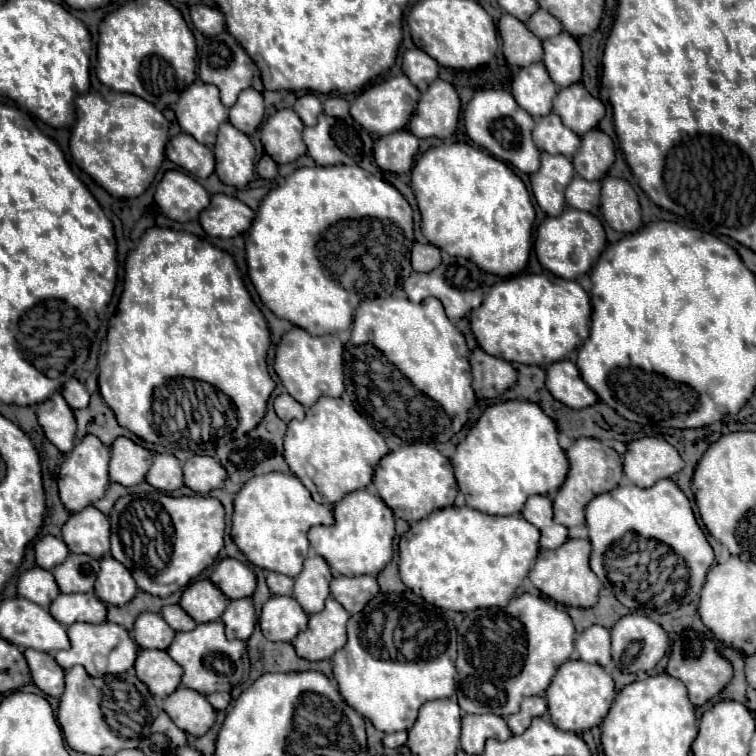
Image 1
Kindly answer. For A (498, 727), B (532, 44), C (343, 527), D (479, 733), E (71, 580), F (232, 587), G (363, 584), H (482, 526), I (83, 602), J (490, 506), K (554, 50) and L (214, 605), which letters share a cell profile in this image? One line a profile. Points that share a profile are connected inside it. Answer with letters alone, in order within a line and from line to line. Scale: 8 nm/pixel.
A D
B
C
E
F
G
H
I
J
K
L

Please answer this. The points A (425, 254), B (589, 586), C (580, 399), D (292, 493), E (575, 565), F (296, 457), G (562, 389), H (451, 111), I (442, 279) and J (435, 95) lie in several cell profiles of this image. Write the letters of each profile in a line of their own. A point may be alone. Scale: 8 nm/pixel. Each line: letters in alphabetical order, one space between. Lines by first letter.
A
B E
C G
D
F
H J
I

